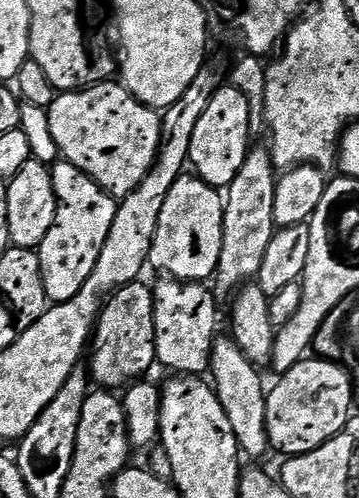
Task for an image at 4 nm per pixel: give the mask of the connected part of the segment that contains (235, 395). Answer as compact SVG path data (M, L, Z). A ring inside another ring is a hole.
M233 338L215 339L209 375L214 376L212 387L217 392L224 410L228 414L228 422L232 422L232 434L236 434L238 447L250 456L262 456L271 451L268 426L266 425L267 385L262 385L259 365L253 364L240 350Z

